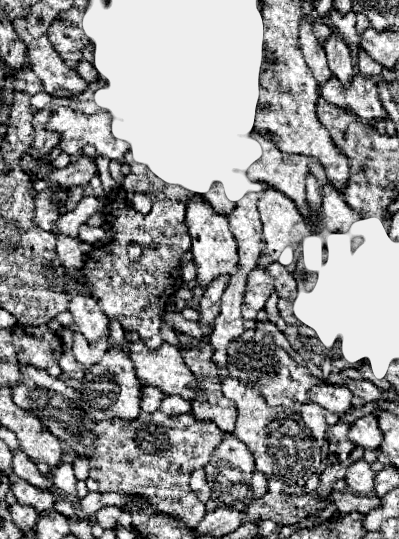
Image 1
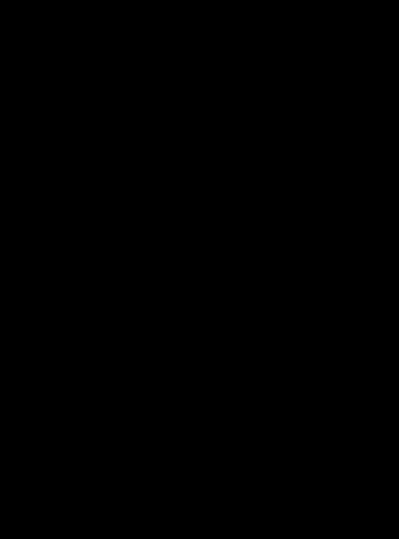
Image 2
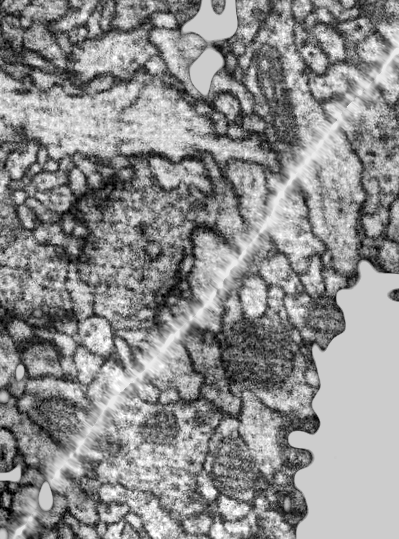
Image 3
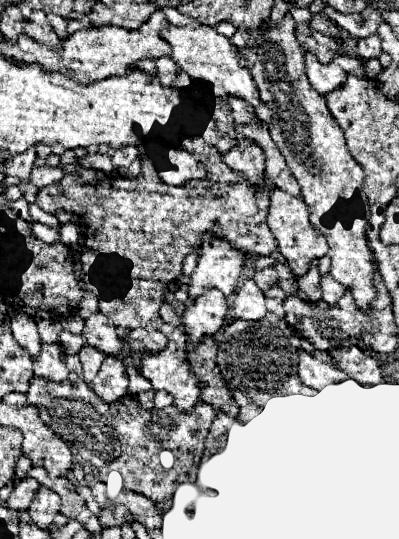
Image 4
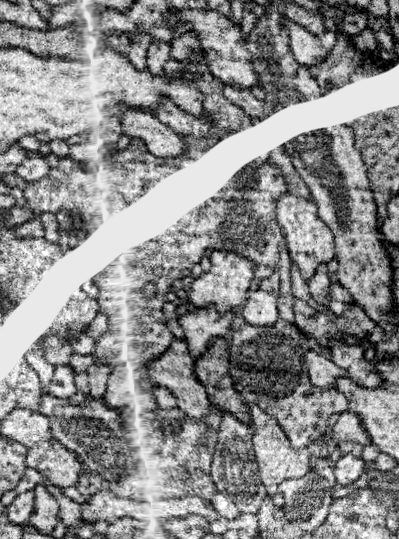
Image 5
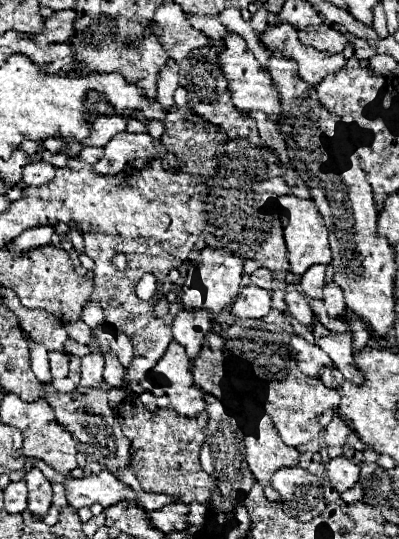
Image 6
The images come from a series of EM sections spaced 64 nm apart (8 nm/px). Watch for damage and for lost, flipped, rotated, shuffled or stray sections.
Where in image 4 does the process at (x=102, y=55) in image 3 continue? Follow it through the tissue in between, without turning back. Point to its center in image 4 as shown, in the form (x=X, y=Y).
(x=92, y=55)

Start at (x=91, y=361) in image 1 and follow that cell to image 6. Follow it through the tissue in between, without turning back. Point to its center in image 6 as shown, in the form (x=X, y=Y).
(x=93, y=364)

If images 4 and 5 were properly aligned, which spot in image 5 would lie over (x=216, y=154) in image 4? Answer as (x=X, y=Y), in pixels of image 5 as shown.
(x=205, y=132)

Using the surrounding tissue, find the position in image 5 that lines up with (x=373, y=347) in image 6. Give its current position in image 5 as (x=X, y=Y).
(x=380, y=352)

